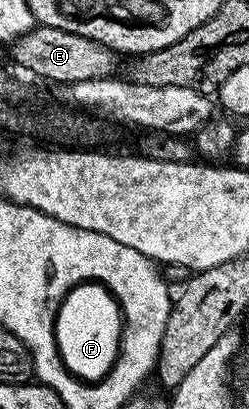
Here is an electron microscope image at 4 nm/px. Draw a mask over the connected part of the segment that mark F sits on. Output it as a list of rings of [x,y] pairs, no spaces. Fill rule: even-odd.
[[[97,282],[75,285],[59,305],[54,324],[58,351],[71,376],[87,383],[103,379],[118,357],[123,324],[121,309],[109,289]]]

